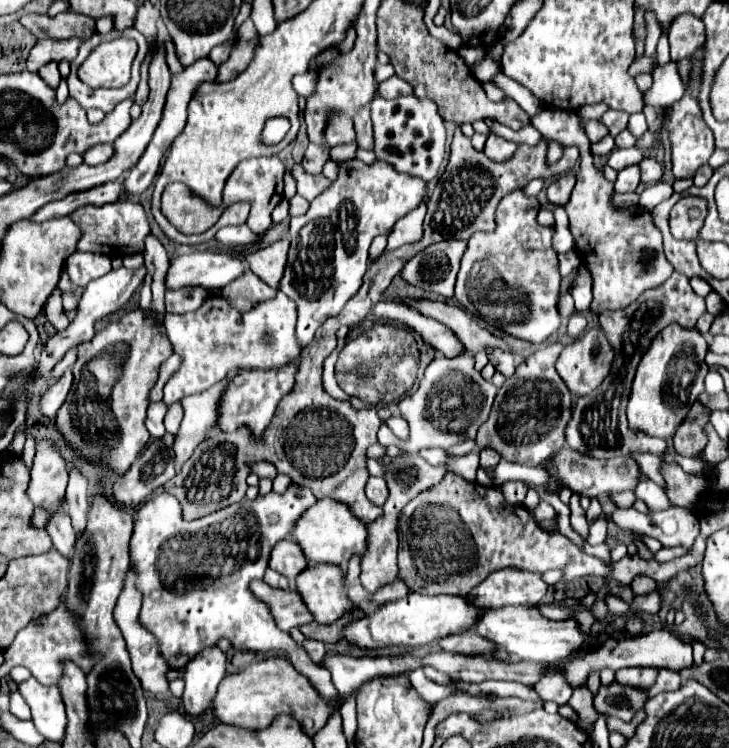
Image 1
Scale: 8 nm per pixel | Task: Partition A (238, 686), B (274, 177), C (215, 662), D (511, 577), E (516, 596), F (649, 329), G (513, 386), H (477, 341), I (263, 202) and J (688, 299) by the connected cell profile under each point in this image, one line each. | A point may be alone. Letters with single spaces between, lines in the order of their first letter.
A
B I
C
D E
F J
G
H

